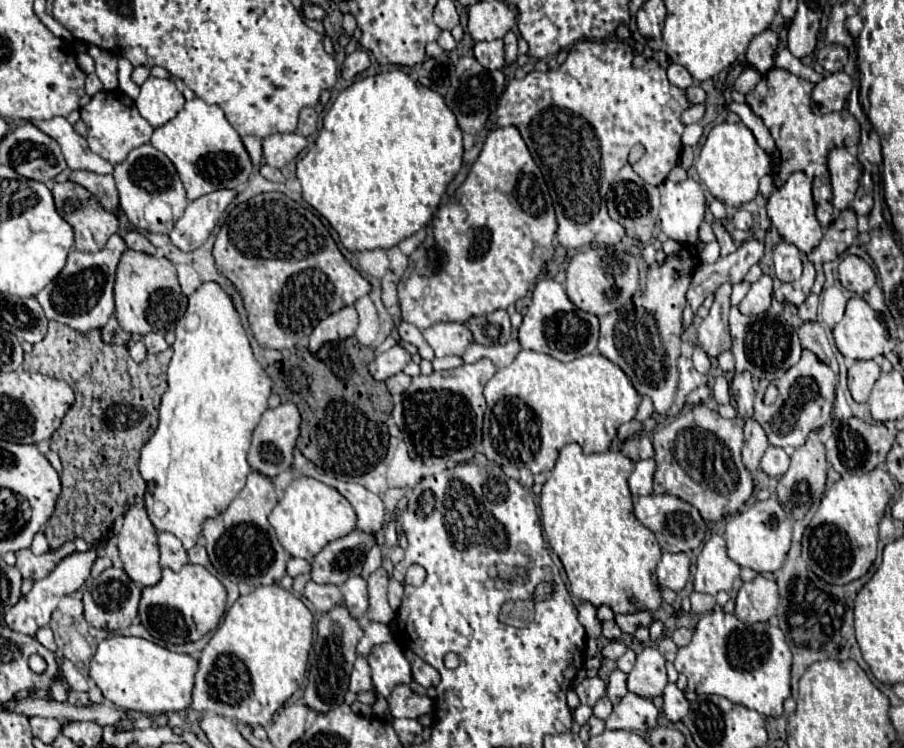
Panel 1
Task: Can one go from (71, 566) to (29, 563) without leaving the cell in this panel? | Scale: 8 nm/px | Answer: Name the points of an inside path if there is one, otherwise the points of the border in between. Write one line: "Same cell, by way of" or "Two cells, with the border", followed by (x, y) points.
Two cells, with the border (34, 582), (47, 577), (62, 559), (76, 552)

